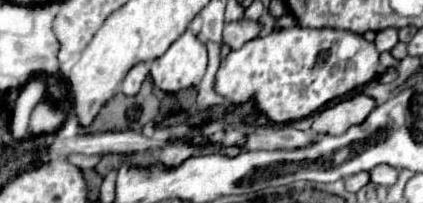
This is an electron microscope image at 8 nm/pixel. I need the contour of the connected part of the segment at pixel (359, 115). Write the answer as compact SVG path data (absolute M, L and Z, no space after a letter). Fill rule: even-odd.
M364 93L354 95L352 99L340 101L334 107L328 107L316 115L316 121L312 125L314 133L330 133L330 135L342 135L352 125L360 125L376 107L376 101Z

